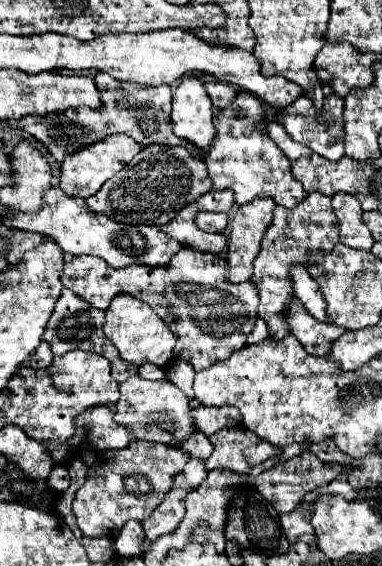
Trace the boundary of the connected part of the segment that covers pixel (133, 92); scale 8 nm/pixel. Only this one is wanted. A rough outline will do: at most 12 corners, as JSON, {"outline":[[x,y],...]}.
{"outline":[[98,73],[100,111],[24,117],[58,163],[90,141],[124,133],[140,145],[184,145],[170,129],[170,87]]}

